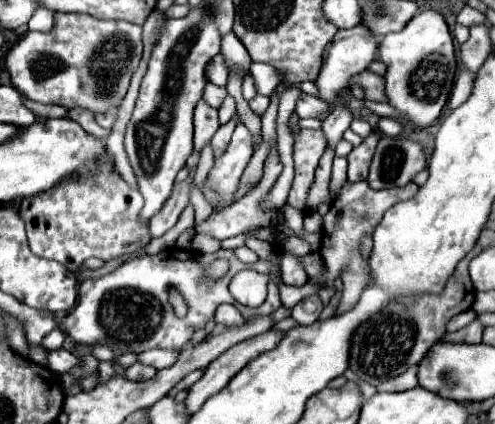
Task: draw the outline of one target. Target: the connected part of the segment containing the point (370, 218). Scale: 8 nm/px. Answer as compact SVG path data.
M366 180L362 182L344 182L338 196L330 204L328 214L324 216L324 238L320 254L324 258L323 278L326 281L333 278L341 278L344 282L344 298L336 310L336 314L344 314L354 306L362 294L362 290L370 284L370 264L360 254L360 242L366 234L372 234L378 222L382 220L384 212L392 208L394 204L412 198L418 192L416 184L408 184L402 188L386 188L386 190L374 190L368 186Z

